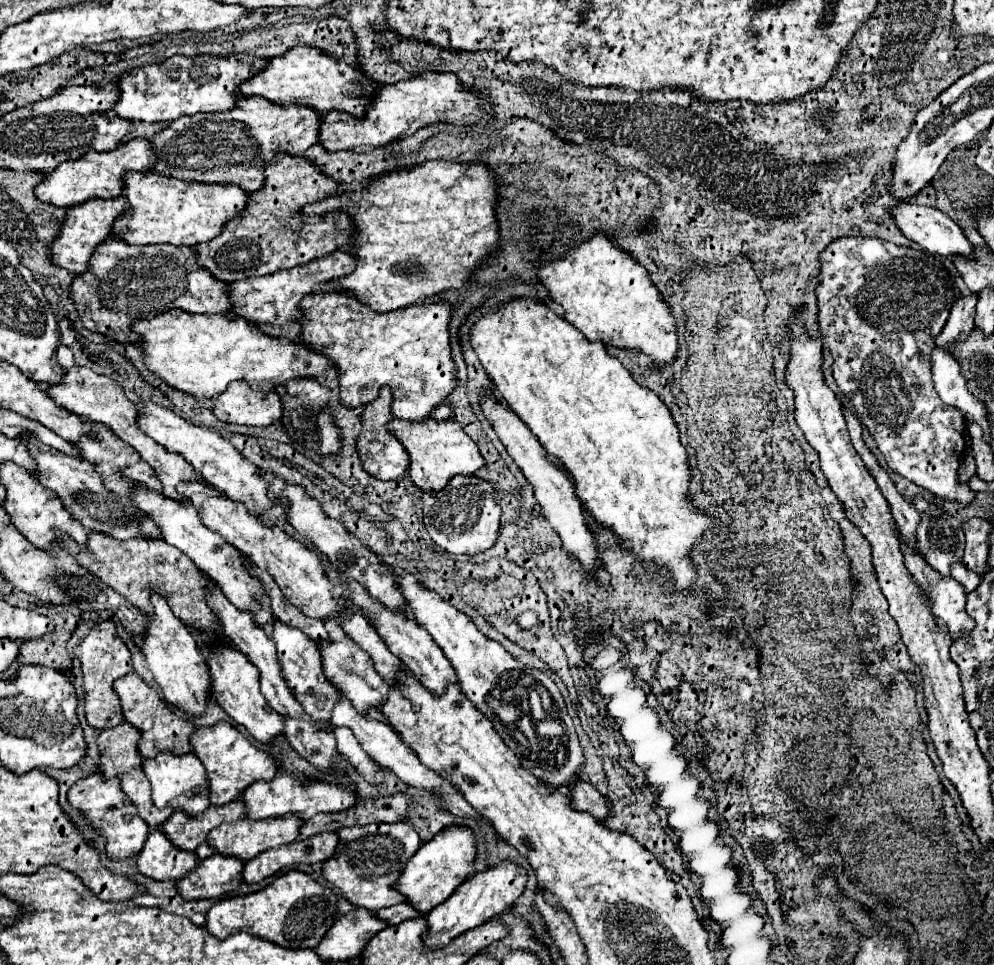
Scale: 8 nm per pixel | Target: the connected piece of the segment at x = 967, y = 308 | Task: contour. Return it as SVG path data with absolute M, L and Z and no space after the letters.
M974 292L960 296L954 302L942 332L936 336L936 346L942 346L944 350L948 350L950 344L954 344L956 340L964 340L968 336L968 332L974 328L976 302L978 302L978 294Z

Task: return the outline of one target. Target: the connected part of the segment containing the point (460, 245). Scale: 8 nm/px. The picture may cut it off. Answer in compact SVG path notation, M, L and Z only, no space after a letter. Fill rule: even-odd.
M428 160L424 164L418 166L410 166L410 168L400 168L400 170L392 170L382 174L380 178L372 180L370 186L362 188L362 190L354 190L354 192L344 192L344 194L336 194L330 198L324 198L320 202L314 204L306 204L302 210L304 214L326 214L326 212L346 212L356 228L354 234L354 242L352 242L352 254L356 256L356 272L350 272L348 276L340 276L334 282L340 284L342 292L358 298L358 302L362 302L364 306L370 306L374 312L388 312L388 310L398 310L416 302L422 302L424 298L438 294L442 290L448 288L460 288L468 276L472 274L472 270L480 264L482 258L486 258L490 252L494 252L498 248L500 236L498 236L498 220L494 214L494 200L496 200L496 188L494 184L498 182L498 174L496 172L488 172L488 168L484 168L482 164L448 164L446 160Z

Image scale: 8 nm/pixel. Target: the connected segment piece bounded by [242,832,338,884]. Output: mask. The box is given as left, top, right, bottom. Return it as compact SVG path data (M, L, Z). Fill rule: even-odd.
M320 834L308 840L296 840L286 844L284 848L276 848L272 852L262 852L260 856L248 860L242 870L242 880L246 884L258 884L268 876L274 876L280 870L290 870L296 864L316 864L328 860L336 850L336 834Z

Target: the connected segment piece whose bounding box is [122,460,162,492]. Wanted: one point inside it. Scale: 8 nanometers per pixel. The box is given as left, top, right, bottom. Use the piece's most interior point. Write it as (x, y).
(141, 472)

